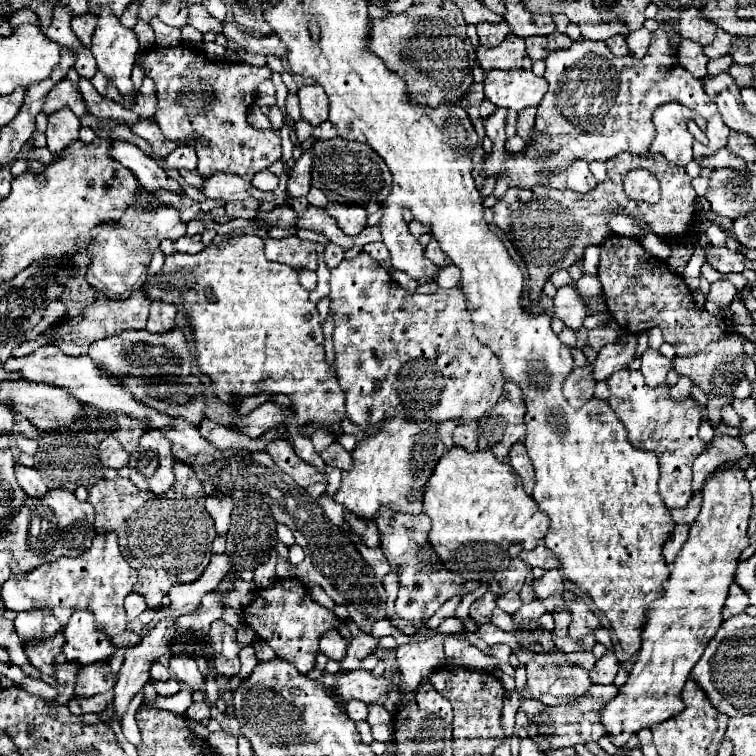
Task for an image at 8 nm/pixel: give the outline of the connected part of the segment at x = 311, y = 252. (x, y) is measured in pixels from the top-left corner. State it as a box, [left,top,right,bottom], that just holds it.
[266,235,316,271]

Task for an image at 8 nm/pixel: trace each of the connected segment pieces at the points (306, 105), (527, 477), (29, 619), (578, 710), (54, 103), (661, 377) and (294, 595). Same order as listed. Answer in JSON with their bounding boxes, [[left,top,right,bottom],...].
[[298,83,328,125],[510,443,534,495],[16,611,62,641],[526,685,606,747],[44,79,86,117],[640,349,672,387],[242,579,340,673]]

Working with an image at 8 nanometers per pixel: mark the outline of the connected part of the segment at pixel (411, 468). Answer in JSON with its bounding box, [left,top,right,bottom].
[334,415,444,519]

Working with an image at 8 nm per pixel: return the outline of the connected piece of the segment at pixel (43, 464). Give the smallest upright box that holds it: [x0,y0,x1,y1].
[34,433,104,491]

